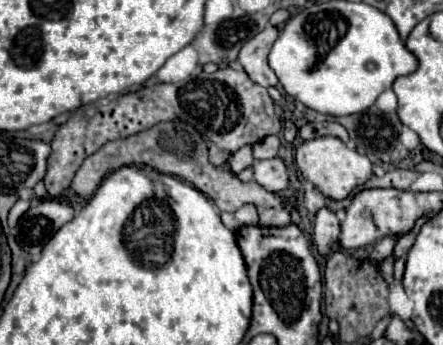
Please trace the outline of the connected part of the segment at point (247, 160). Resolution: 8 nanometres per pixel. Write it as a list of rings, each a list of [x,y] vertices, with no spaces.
[[[243,146],[243,150],[237,150],[233,156],[231,156],[231,162],[229,162],[229,170],[233,174],[239,174],[241,170],[249,168],[253,164],[253,154],[251,154],[251,146]]]

